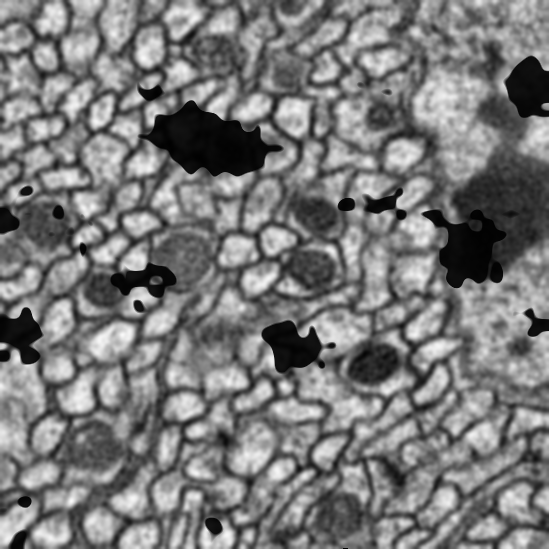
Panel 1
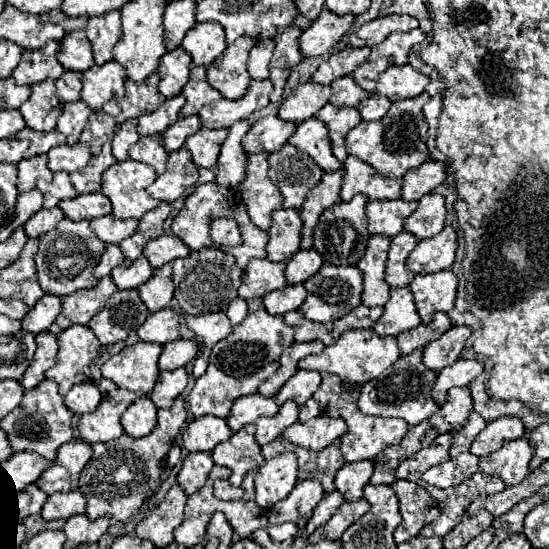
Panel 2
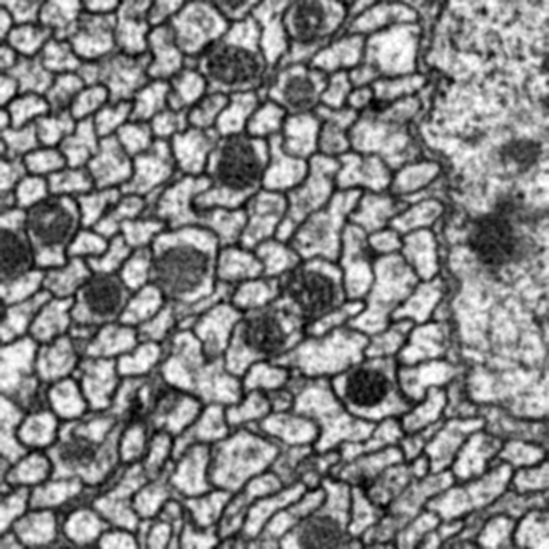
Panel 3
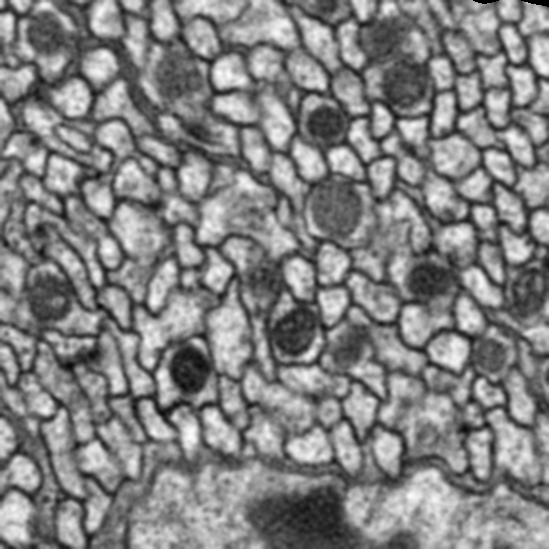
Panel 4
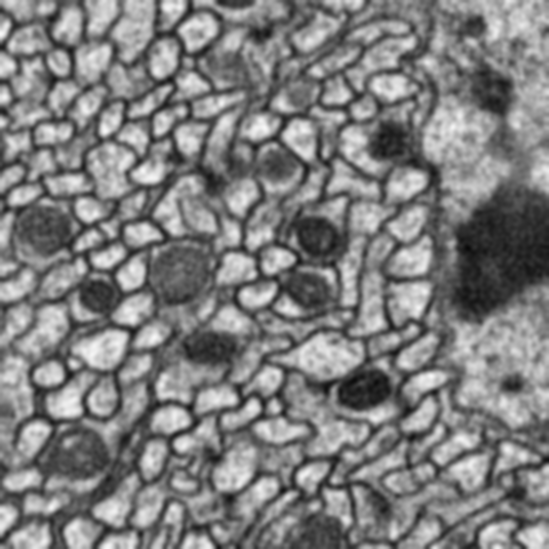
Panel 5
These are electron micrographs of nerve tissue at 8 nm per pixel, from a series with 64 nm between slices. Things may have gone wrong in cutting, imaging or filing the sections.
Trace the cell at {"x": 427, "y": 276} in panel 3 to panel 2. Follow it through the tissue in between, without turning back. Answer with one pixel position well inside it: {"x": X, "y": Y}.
{"x": 435, "y": 255}

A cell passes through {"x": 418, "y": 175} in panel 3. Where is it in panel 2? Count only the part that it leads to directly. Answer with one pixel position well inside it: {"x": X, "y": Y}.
{"x": 419, "y": 181}

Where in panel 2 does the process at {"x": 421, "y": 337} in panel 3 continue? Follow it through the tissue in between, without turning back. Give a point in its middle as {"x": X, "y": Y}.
{"x": 443, "y": 353}

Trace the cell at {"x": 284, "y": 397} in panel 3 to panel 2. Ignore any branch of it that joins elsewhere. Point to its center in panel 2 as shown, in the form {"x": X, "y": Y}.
{"x": 312, "y": 409}

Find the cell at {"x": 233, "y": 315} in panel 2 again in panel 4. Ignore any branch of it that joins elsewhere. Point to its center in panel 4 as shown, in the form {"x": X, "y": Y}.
{"x": 284, "y": 215}

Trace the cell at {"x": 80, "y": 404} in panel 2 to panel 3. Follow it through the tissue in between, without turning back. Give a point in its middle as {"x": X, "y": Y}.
{"x": 57, "y": 360}

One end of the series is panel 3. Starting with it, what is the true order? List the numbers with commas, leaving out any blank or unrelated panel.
3, 4, 1, 5, 2

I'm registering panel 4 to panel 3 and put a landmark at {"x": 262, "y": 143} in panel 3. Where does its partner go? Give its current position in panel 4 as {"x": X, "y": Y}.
{"x": 448, "y": 310}

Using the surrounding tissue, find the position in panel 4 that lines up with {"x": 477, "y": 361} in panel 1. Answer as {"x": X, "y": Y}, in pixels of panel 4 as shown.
{"x": 166, "y": 469}

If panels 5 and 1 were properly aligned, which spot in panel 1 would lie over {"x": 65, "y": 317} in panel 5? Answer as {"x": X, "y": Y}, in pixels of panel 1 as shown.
{"x": 70, "y": 313}

